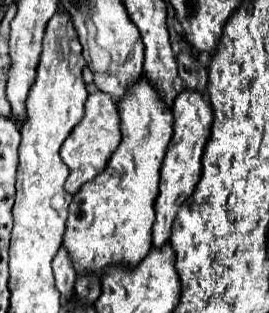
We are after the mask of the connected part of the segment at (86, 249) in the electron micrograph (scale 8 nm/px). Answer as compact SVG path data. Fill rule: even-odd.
M143 74L141 82L121 98L121 142L109 158L105 170L87 182L69 206L63 246L69 250L79 274L101 274L107 264L125 262L135 266L151 250L151 230L155 222L155 198L159 194L159 170L167 144L173 136L173 110L157 88Z

